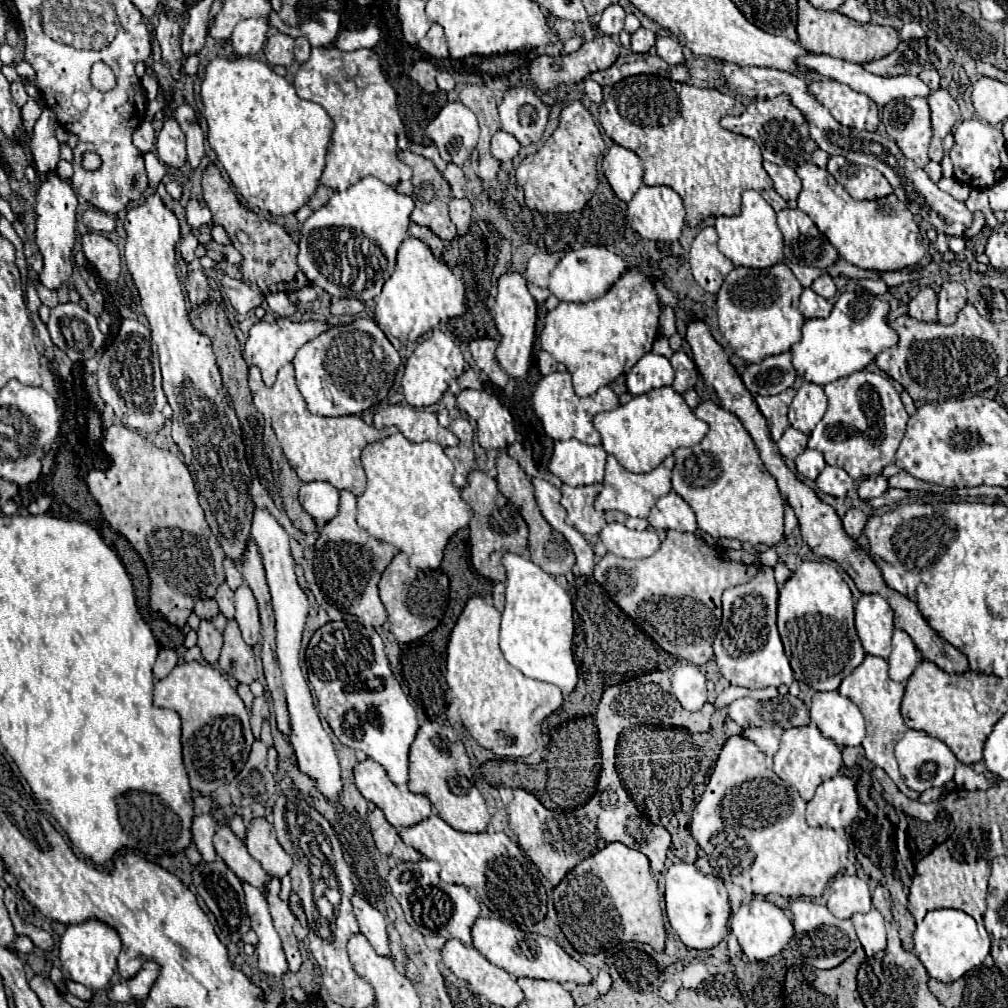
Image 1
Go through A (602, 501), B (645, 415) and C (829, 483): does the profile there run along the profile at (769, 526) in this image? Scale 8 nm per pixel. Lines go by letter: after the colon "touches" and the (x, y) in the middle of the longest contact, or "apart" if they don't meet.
A: touches (672, 472)
B: touches (704, 435)
C: apart

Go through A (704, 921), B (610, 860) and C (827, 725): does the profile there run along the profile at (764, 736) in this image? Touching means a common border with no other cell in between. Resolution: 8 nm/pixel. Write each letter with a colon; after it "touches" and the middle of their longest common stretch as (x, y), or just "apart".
A: apart
B: apart
C: apart

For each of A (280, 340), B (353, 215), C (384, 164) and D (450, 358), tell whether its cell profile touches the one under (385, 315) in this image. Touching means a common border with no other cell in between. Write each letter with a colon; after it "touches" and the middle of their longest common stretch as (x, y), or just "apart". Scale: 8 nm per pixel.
A: apart
B: touches (393, 270)
C: apart
D: touches (428, 333)

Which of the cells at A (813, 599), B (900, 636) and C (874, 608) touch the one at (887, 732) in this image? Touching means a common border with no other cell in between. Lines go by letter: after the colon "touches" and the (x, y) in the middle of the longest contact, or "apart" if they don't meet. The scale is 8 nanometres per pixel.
A: touches (851, 672)
B: touches (890, 676)
C: touches (876, 656)

